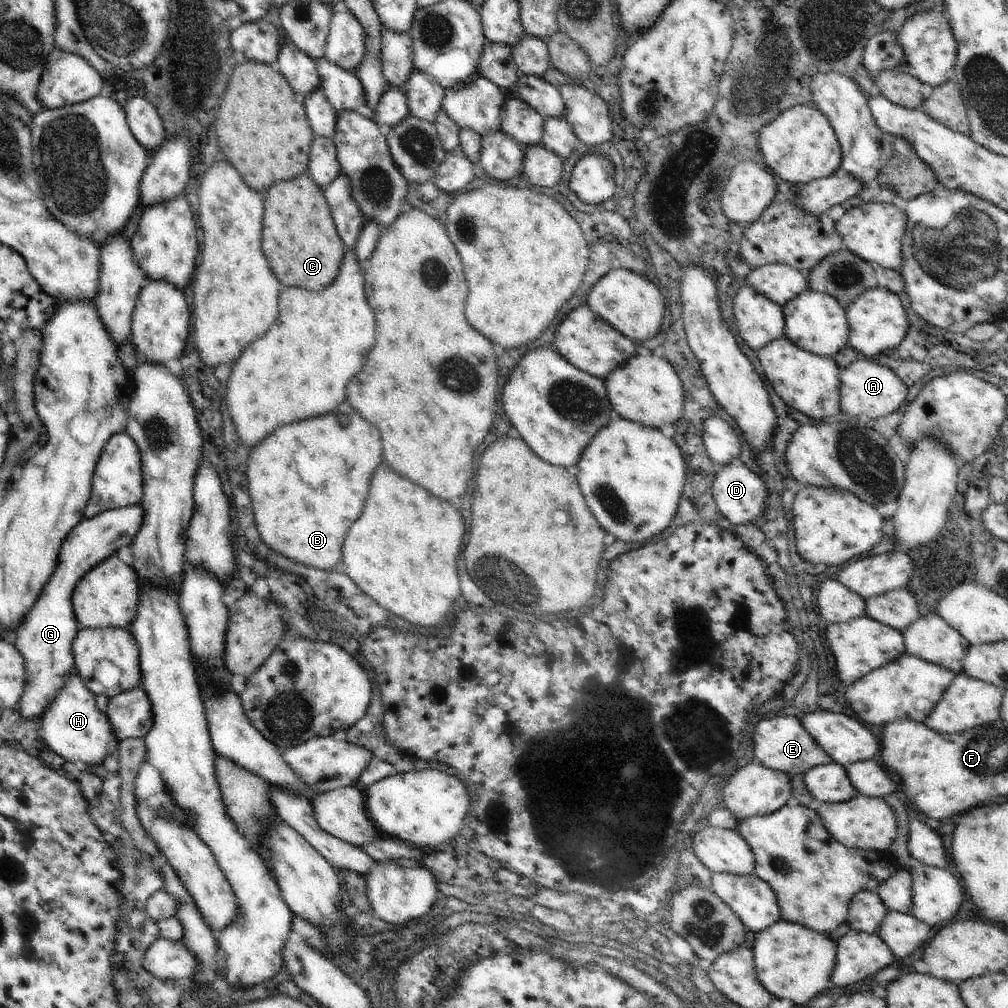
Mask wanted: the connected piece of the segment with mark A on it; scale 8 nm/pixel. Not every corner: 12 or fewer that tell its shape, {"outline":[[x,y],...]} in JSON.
{"outline":[[864,359],[841,369],[839,412],[876,420],[904,407],[909,388]]}

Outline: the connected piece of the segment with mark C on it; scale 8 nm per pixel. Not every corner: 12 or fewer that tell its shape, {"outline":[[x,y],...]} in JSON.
{"outline":[[304,172],[268,190],[262,250],[282,286],[324,290],[344,244]]}

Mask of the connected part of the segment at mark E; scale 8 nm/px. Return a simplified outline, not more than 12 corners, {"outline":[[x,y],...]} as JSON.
{"outline":[[798,717],[764,719],[754,761],[796,776],[833,760]]}

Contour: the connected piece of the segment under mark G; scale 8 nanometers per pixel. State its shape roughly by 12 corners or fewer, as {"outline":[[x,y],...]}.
{"outline":[[140,504],[80,522],[58,572],[18,626],[24,692],[14,706],[38,722],[75,672],[81,627],[74,586],[130,546]]}

